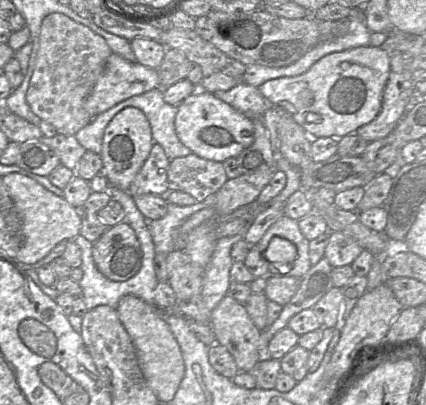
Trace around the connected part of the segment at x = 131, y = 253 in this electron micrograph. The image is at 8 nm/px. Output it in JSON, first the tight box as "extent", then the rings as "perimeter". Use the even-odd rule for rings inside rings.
{"extent":[92,222,142,281],"perimeter":[[[121,222],[108,229],[92,243],[97,269],[112,281],[126,281],[141,267],[142,251],[134,230]]]}

